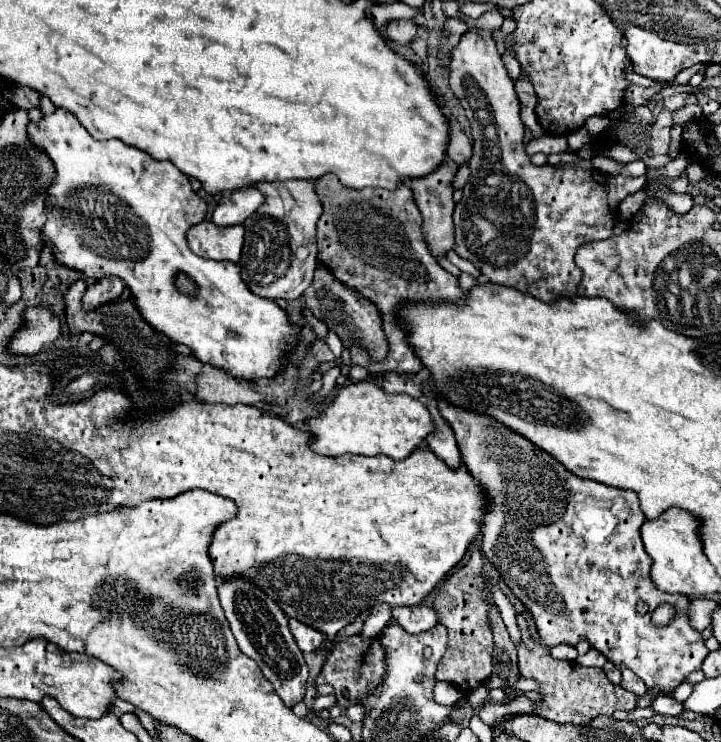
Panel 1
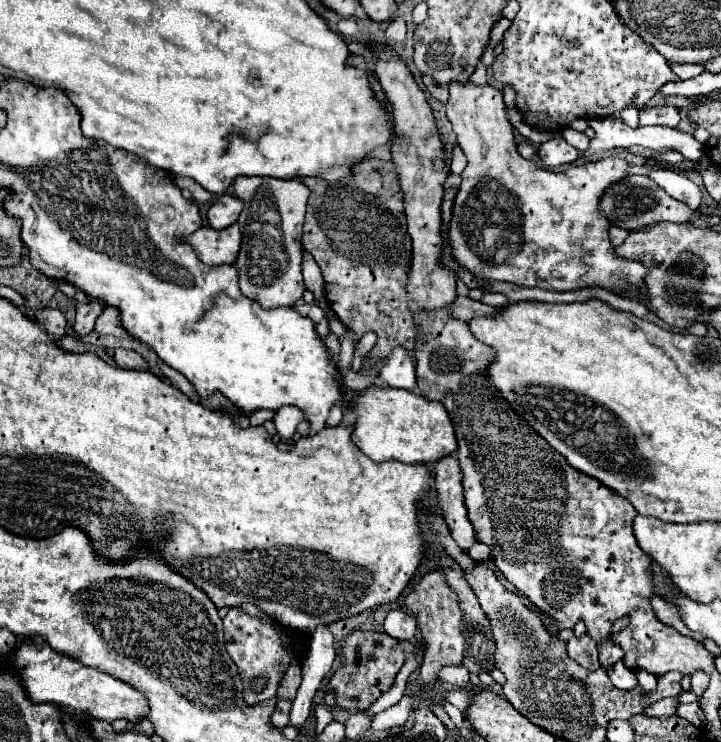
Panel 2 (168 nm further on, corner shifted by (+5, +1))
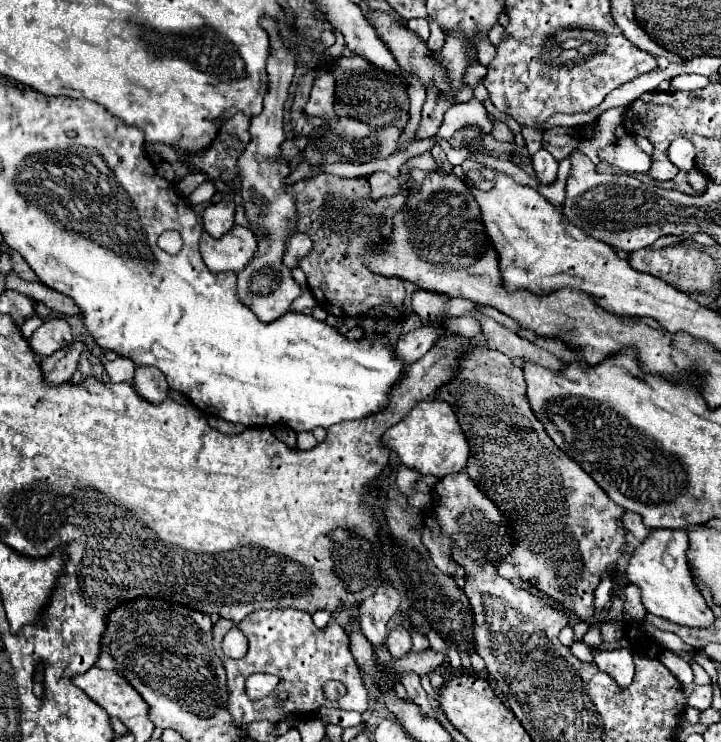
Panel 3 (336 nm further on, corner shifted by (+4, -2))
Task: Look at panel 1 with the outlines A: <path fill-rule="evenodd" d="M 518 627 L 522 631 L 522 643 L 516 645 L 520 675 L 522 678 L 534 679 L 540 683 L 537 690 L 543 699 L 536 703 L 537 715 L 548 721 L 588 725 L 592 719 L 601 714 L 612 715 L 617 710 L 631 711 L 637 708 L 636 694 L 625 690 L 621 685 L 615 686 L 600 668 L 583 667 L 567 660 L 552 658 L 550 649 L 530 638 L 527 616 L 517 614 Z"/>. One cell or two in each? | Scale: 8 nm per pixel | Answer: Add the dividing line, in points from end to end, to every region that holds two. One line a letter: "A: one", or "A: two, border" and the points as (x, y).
A: one

